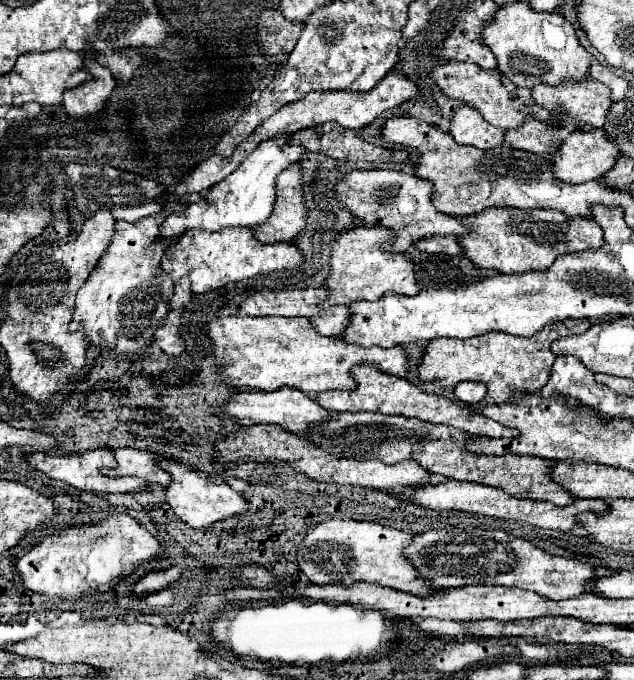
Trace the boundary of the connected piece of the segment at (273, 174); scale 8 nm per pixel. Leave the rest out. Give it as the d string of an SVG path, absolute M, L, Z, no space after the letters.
M278 135L278 137L262 141L258 149L250 153L234 173L230 173L226 179L222 179L218 185L210 189L206 197L208 205L192 203L186 209L180 209L168 215L166 221L160 225L160 239L184 235L190 229L222 231L226 227L244 227L244 225L264 223L274 211L278 175L284 169L288 169L292 163L298 163L304 153L308 153L308 149L300 145L288 145L288 135Z

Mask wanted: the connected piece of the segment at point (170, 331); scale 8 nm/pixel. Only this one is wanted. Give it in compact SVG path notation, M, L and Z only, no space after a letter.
M162 323L154 333L154 341L166 355L172 355L172 357L178 357L186 351L186 343L178 333L178 327L172 323Z

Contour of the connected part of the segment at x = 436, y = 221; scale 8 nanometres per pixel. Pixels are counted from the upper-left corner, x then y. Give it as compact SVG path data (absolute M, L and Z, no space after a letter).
M376 169L376 171L352 171L344 175L336 185L338 199L346 205L358 219L366 225L380 225L396 231L396 239L386 245L388 251L408 251L412 243L434 237L434 235L464 235L468 227L462 225L460 217L440 213L432 205L432 181L420 179L410 173L394 171L394 169Z

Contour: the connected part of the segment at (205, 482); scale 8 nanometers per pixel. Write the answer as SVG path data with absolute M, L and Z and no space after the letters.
M164 461L160 463L170 475L172 475L172 483L166 489L166 497L170 507L174 509L174 513L188 523L194 529L206 529L208 525L216 523L216 521L224 521L230 517L240 517L240 515L248 515L250 513L250 503L246 501L244 495L240 495L238 491L234 491L228 483L224 481L210 481L206 477L200 477L196 471L186 469L186 465L182 463L174 463L174 461Z

